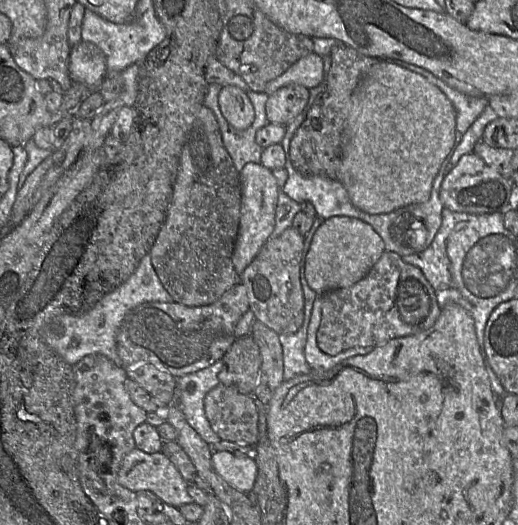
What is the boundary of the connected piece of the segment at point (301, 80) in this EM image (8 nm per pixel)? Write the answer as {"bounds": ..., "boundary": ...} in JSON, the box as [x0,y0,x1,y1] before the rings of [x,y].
{"bounds":[263,52,325,96],"boundary":[[[313,52],[299,59],[281,76],[270,81],[263,92],[269,96],[279,88],[291,84],[312,89],[323,82],[325,74],[323,58]]]}

